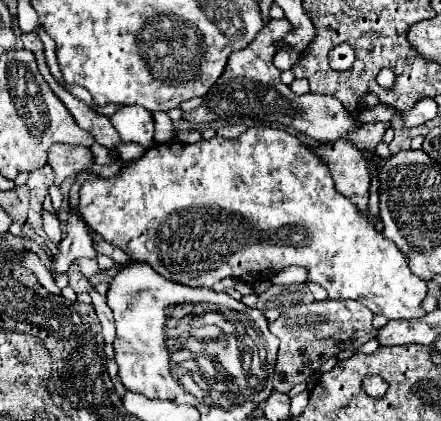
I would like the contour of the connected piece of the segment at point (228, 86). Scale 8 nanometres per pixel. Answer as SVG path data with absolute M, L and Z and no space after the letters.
M272 19L258 35L248 49L232 53L228 59L228 69L224 71L224 77L216 81L216 85L210 89L210 93L204 97L202 105L194 111L188 111L182 115L182 119L190 123L212 123L218 119L230 119L230 117L252 117L260 119L264 123L280 123L286 127L296 129L302 135L308 135L312 139L318 139L322 143L332 143L340 139L342 135L348 135L348 139L362 151L368 149L374 153L374 147L382 141L388 123L366 123L358 125L354 115L350 115L340 101L334 97L320 97L320 95L294 95L288 85L280 81L280 71L274 67L272 59L276 53L276 41L284 39L292 31L292 25L288 19Z

